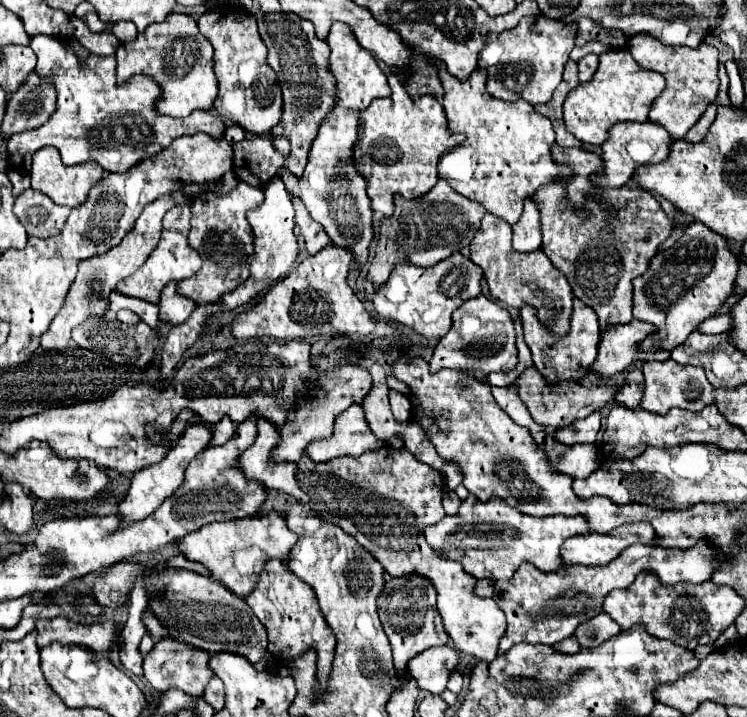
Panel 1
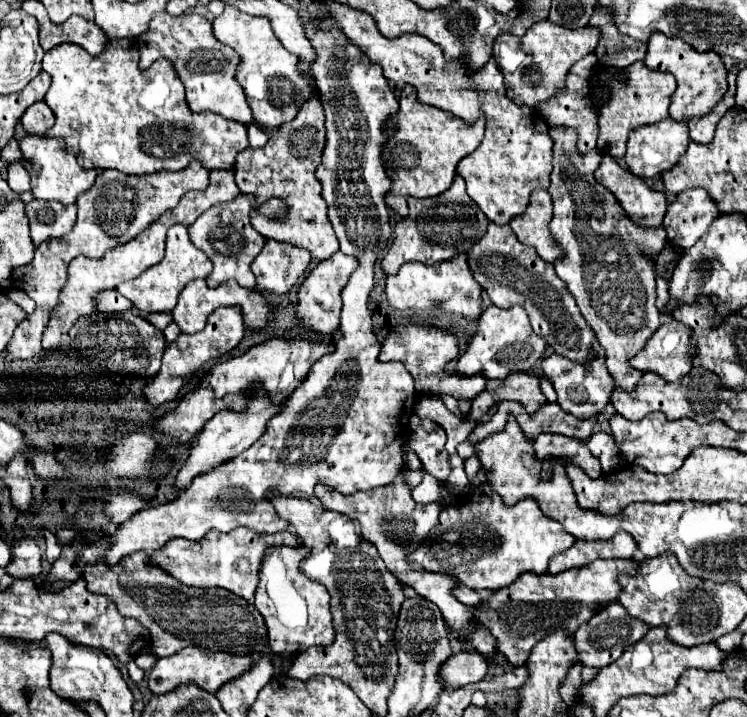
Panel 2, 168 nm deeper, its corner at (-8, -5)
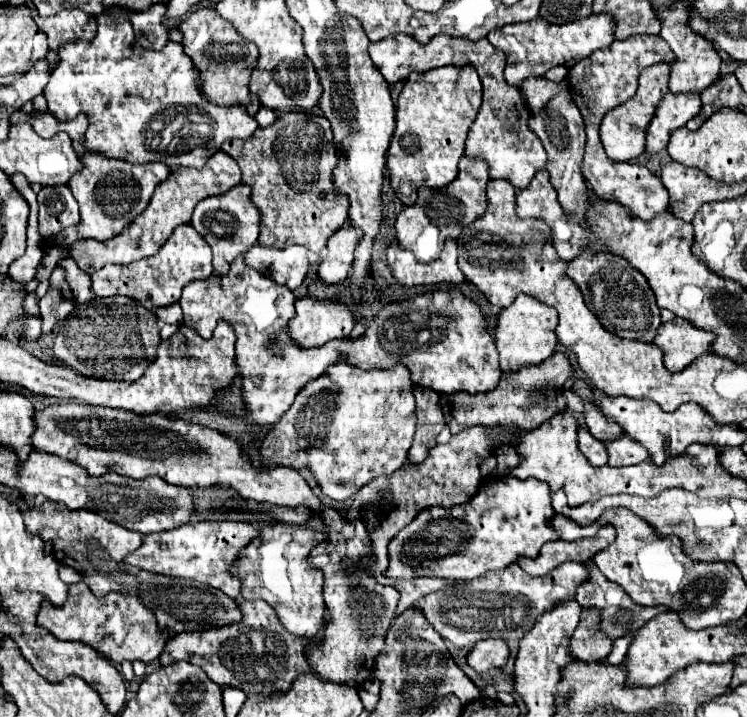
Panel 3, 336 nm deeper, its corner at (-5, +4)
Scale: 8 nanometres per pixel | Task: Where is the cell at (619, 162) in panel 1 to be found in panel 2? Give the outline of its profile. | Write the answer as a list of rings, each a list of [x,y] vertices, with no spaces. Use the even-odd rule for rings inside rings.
[[[672,117],[658,121],[654,125],[644,125],[636,131],[630,133],[628,139],[628,149],[626,149],[626,165],[630,167],[630,171],[642,179],[646,177],[656,177],[662,171],[674,167],[678,163],[678,159],[684,155],[686,147],[690,143],[690,135],[688,135],[688,119],[682,121],[674,121]]]

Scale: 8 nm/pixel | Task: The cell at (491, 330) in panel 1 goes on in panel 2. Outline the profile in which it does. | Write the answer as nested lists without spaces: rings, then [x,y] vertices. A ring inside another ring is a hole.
[[[514,305],[510,309],[490,307],[482,313],[478,333],[472,337],[468,349],[458,359],[458,371],[462,375],[484,373],[488,379],[504,381],[510,373],[530,371],[532,367],[536,367],[536,363],[544,357],[546,347],[548,343],[542,339],[542,335],[536,335],[532,331],[528,315],[520,305]]]

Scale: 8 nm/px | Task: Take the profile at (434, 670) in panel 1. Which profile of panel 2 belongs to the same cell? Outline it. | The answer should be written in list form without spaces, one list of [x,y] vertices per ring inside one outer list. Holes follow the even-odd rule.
[[[458,653],[452,655],[442,667],[440,677],[446,681],[444,691],[456,691],[468,683],[482,681],[488,673],[488,659],[480,653]]]

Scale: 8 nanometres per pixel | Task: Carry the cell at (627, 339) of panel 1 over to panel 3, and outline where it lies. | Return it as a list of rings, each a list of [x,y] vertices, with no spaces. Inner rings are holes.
[[[673,318],[661,324],[655,336],[655,346],[663,352],[663,364],[669,372],[681,372],[697,356],[705,354],[715,334],[699,330],[685,318]]]

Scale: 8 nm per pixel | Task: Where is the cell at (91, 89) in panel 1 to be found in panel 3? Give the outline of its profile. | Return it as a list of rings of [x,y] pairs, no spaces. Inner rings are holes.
[[[105,14],[97,16],[97,36],[91,42],[67,42],[59,50],[59,64],[53,68],[49,84],[45,86],[45,98],[49,104],[49,114],[57,120],[73,120],[85,114],[89,128],[81,142],[87,152],[103,154],[107,158],[117,158],[129,164],[163,162],[165,166],[181,168],[205,166],[207,158],[213,156],[223,142],[231,138],[249,138],[257,130],[257,122],[241,106],[215,106],[207,102],[197,90],[197,76],[193,62],[181,50],[179,42],[169,42],[163,50],[153,52],[137,44],[131,22],[109,22]]]

